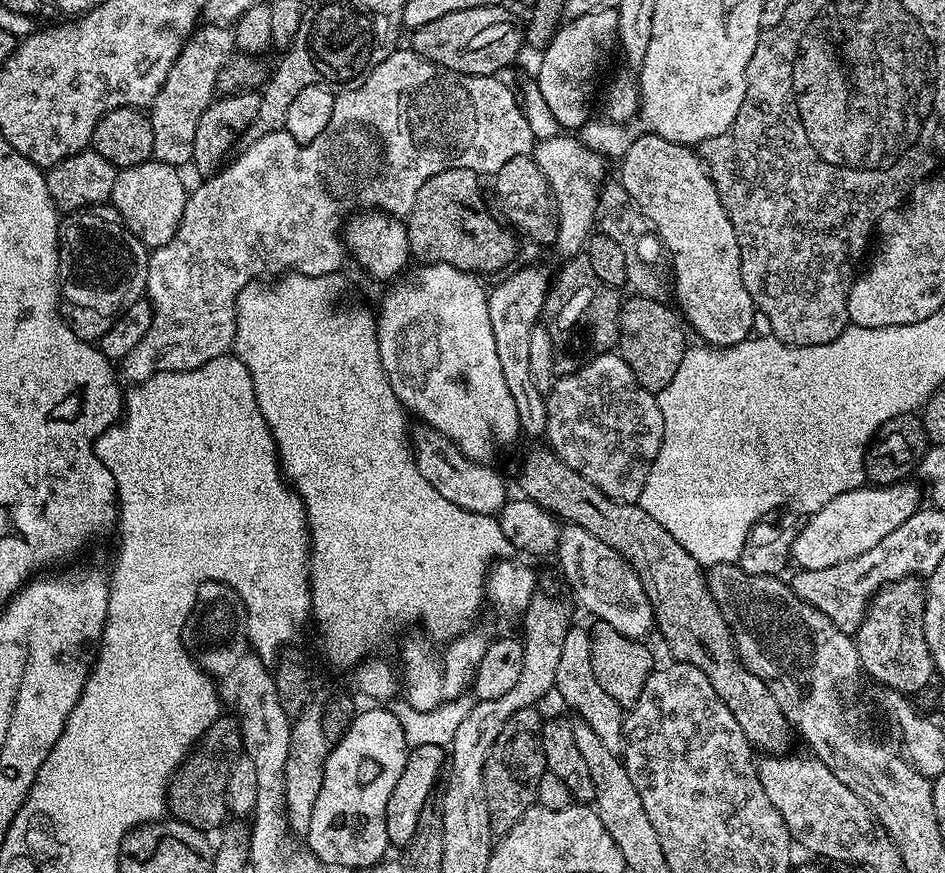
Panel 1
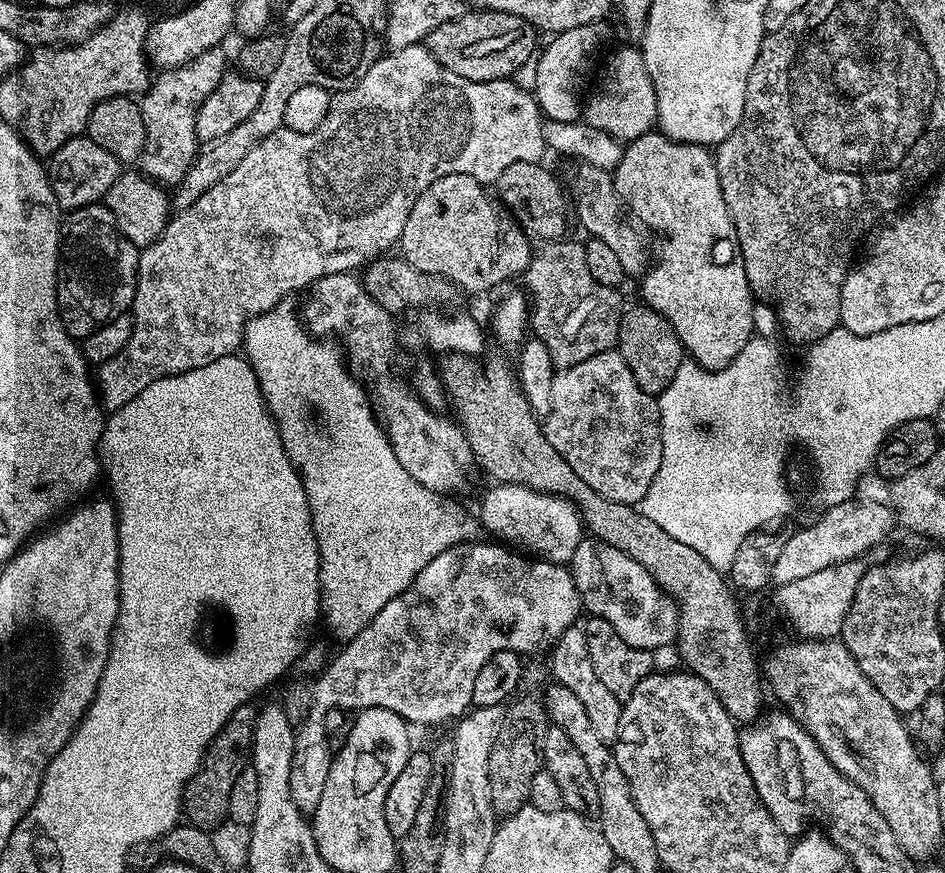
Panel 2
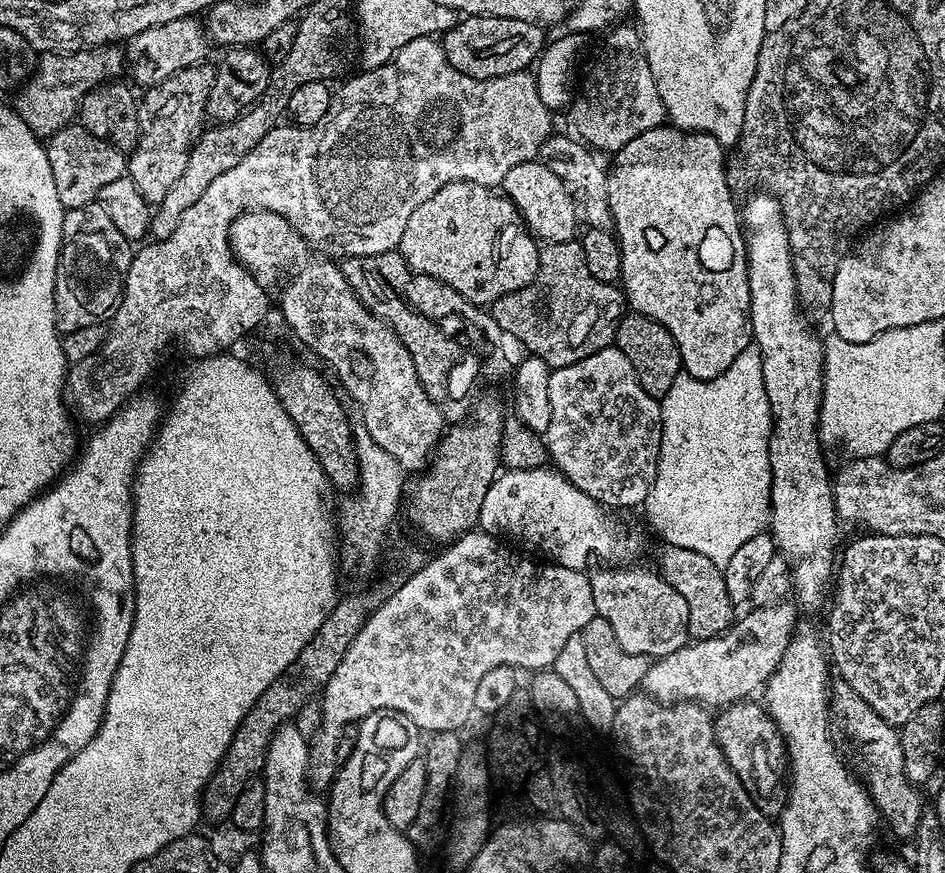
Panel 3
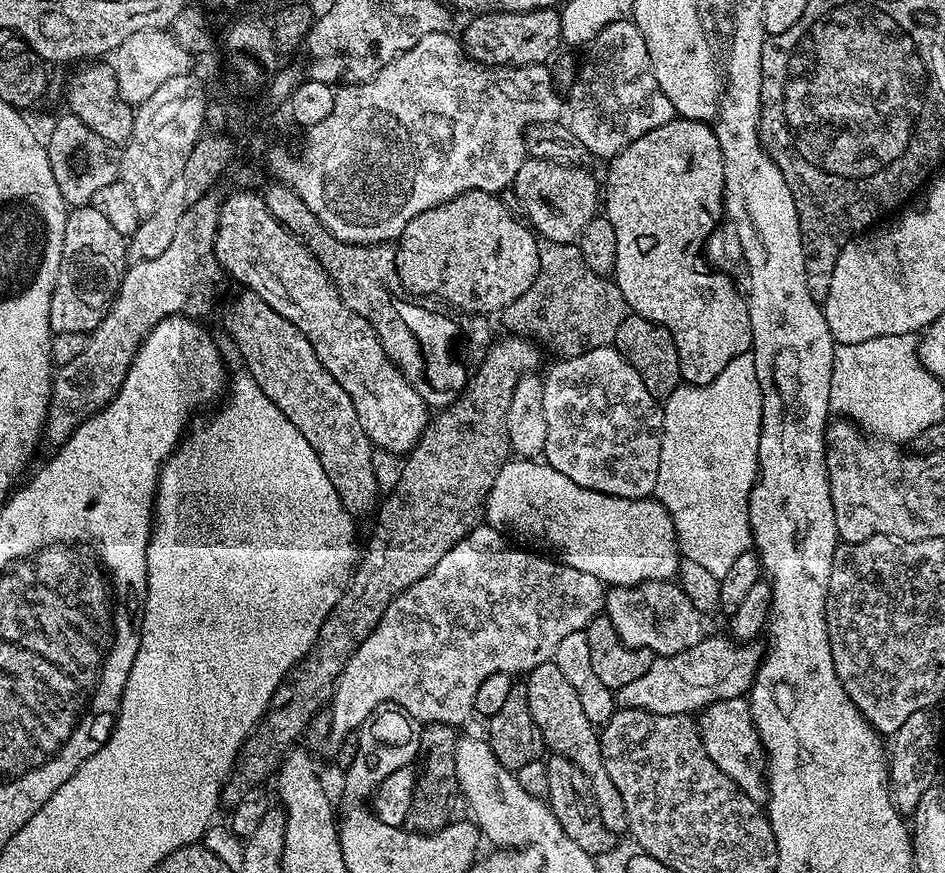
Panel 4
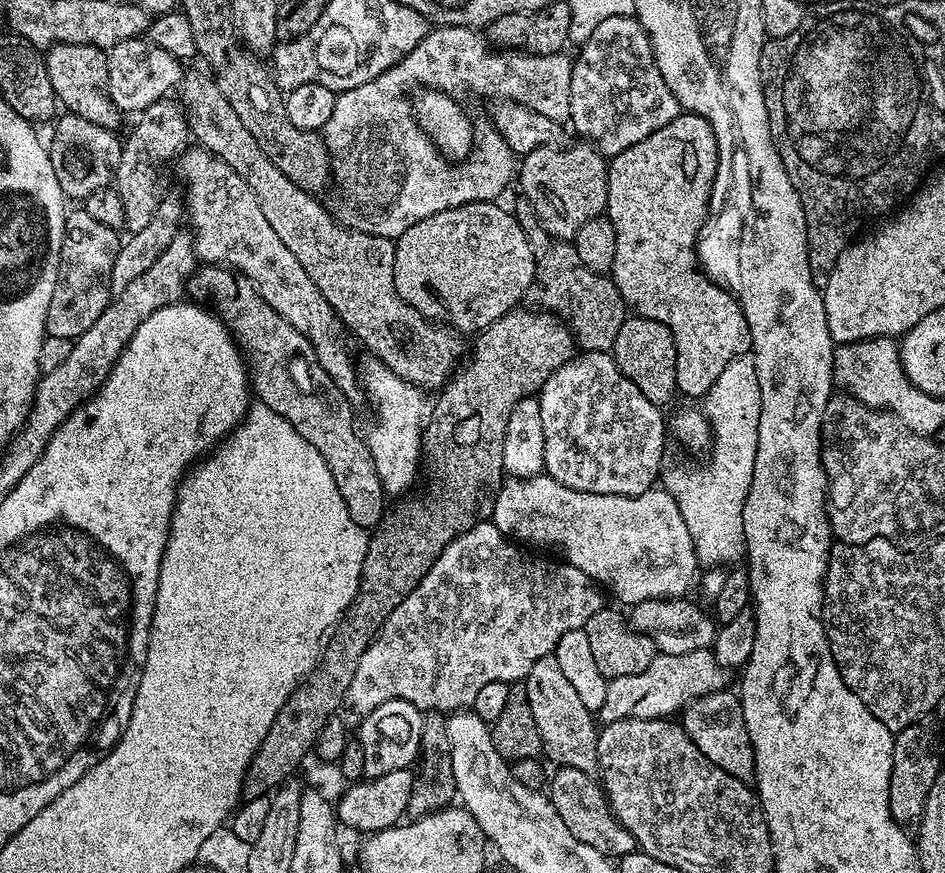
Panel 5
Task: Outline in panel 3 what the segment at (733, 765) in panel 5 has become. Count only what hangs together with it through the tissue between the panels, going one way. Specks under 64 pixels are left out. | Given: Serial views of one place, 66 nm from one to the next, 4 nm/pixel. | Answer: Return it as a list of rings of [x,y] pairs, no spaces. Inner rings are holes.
[[[752,703],[729,704],[721,711],[724,712],[721,716],[715,717],[716,740],[719,741],[729,766],[734,770],[745,790],[752,795],[755,804],[764,811],[765,816],[776,818],[779,817],[786,800],[786,745],[780,734],[780,727],[769,716],[767,707]]]

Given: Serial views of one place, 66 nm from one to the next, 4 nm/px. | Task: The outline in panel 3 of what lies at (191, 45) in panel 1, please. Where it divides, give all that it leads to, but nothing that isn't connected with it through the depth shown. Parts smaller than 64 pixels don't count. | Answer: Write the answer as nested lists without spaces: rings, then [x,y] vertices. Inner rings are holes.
[[[201,62],[166,78],[160,84],[147,89],[148,96],[141,95],[140,137],[126,160],[126,175],[134,182],[138,194],[155,206],[166,198],[166,190],[174,186],[182,169],[190,158],[190,150],[206,124],[206,102],[214,86],[216,69],[211,63]]]

